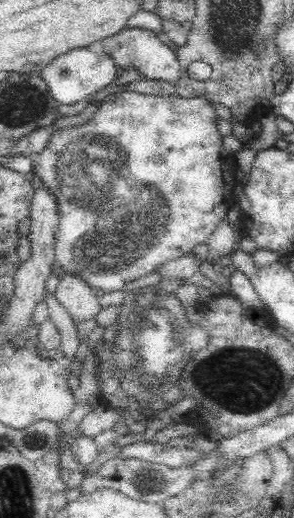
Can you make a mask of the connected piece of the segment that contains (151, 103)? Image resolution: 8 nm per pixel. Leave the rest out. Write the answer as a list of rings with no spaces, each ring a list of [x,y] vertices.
[[[119,90],[116,94],[115,100],[107,100],[103,101],[99,108],[95,111],[93,118],[90,118],[87,122],[80,124],[79,126],[74,126],[68,129],[63,129],[60,131],[55,131],[49,139],[47,146],[40,154],[32,153],[29,158],[32,161],[32,164],[37,169],[37,174],[39,178],[43,181],[43,185],[55,195],[55,199],[57,200],[57,205],[59,205],[59,228],[57,228],[57,234],[55,234],[55,256],[54,262],[57,262],[61,268],[59,268],[59,276],[61,274],[65,274],[65,272],[72,272],[73,274],[78,274],[81,278],[83,278],[84,282],[87,282],[88,286],[91,286],[94,290],[100,289],[103,291],[117,291],[121,290],[123,286],[129,283],[131,280],[137,280],[146,274],[155,273],[158,268],[169,262],[170,260],[179,258],[180,256],[185,255],[189,250],[195,248],[195,246],[205,243],[209,238],[210,235],[217,229],[217,226],[226,218],[228,210],[231,206],[235,203],[233,200],[233,195],[231,194],[231,184],[225,184],[225,176],[226,174],[232,172],[232,170],[237,168],[236,158],[234,155],[229,154],[227,150],[223,147],[223,142],[221,139],[223,136],[219,133],[217,129],[217,124],[215,123],[215,118],[217,118],[217,114],[211,105],[212,102],[204,99],[203,97],[193,97],[193,98],[183,98],[180,96],[169,95],[147,95],[142,93],[137,93],[130,90]]]

